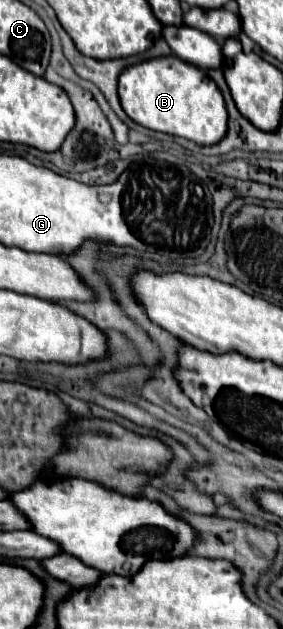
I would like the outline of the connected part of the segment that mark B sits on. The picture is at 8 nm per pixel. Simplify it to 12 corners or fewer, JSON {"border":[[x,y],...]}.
{"border":[[175,55],[127,67],[125,113],[215,145],[229,115],[207,71]]}

